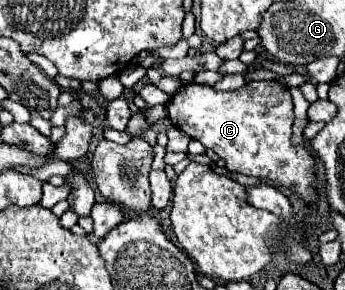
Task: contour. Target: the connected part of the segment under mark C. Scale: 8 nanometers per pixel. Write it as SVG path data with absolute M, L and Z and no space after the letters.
M249 81L235 91L215 91L209 85L197 85L197 83L181 85L181 89L167 103L167 113L169 113L171 123L175 127L179 127L185 135L201 141L207 149L215 151L227 163L229 171L237 171L237 173L251 175L257 179L275 181L277 185L289 189L291 193L297 193L301 197L301 201L305 201L311 209L317 209L317 203L319 203L319 195L315 191L317 161L311 155L311 151L307 149L305 141L301 145L295 145L291 141L293 123L295 123L293 99L291 99L289 89L285 85L281 85L279 81Z

